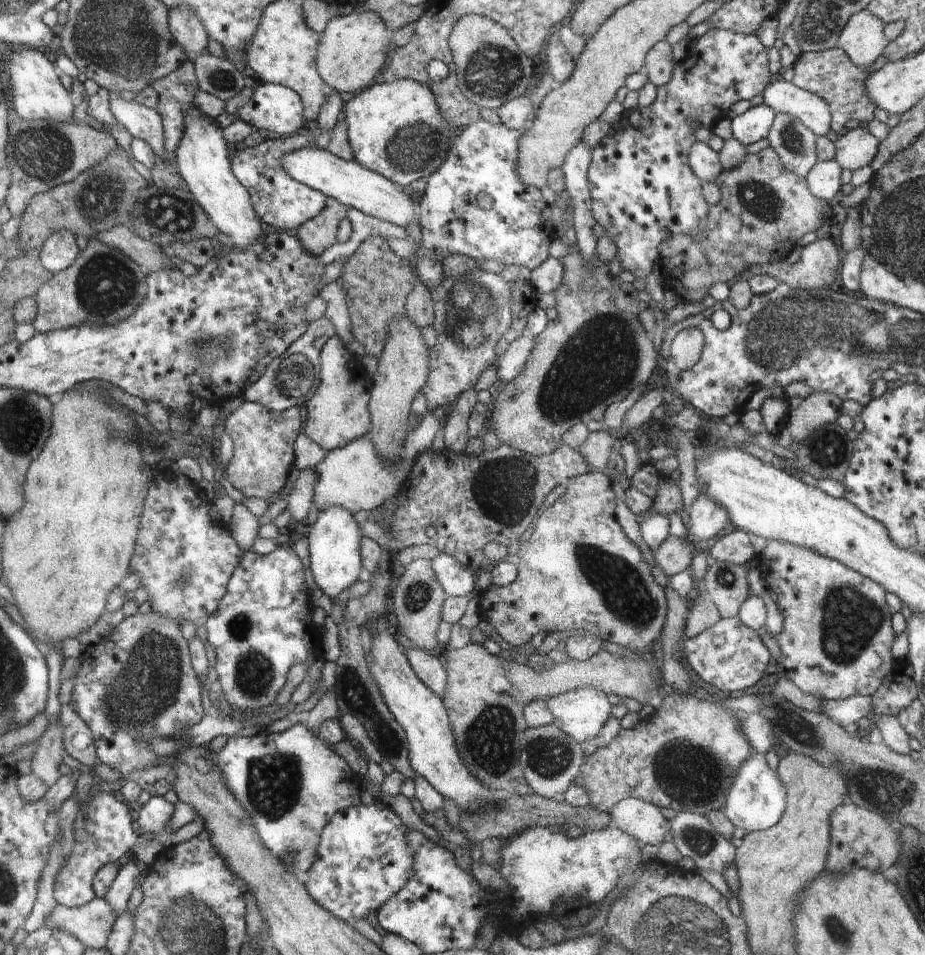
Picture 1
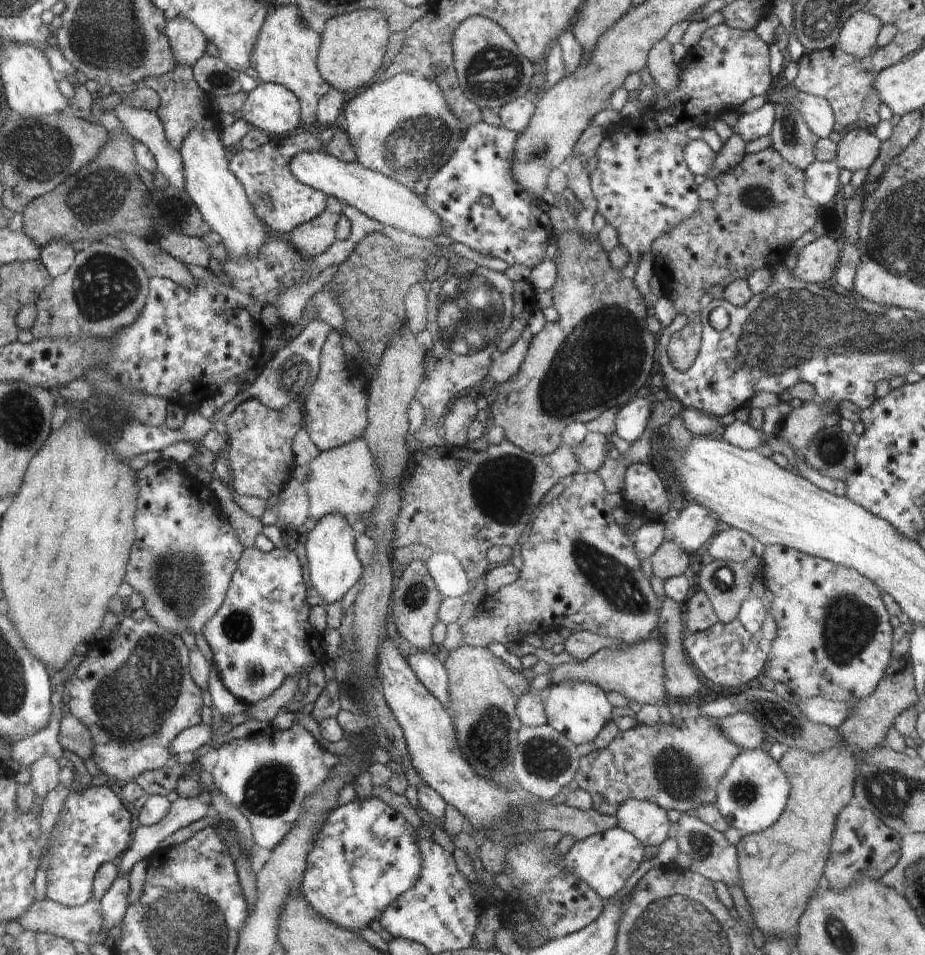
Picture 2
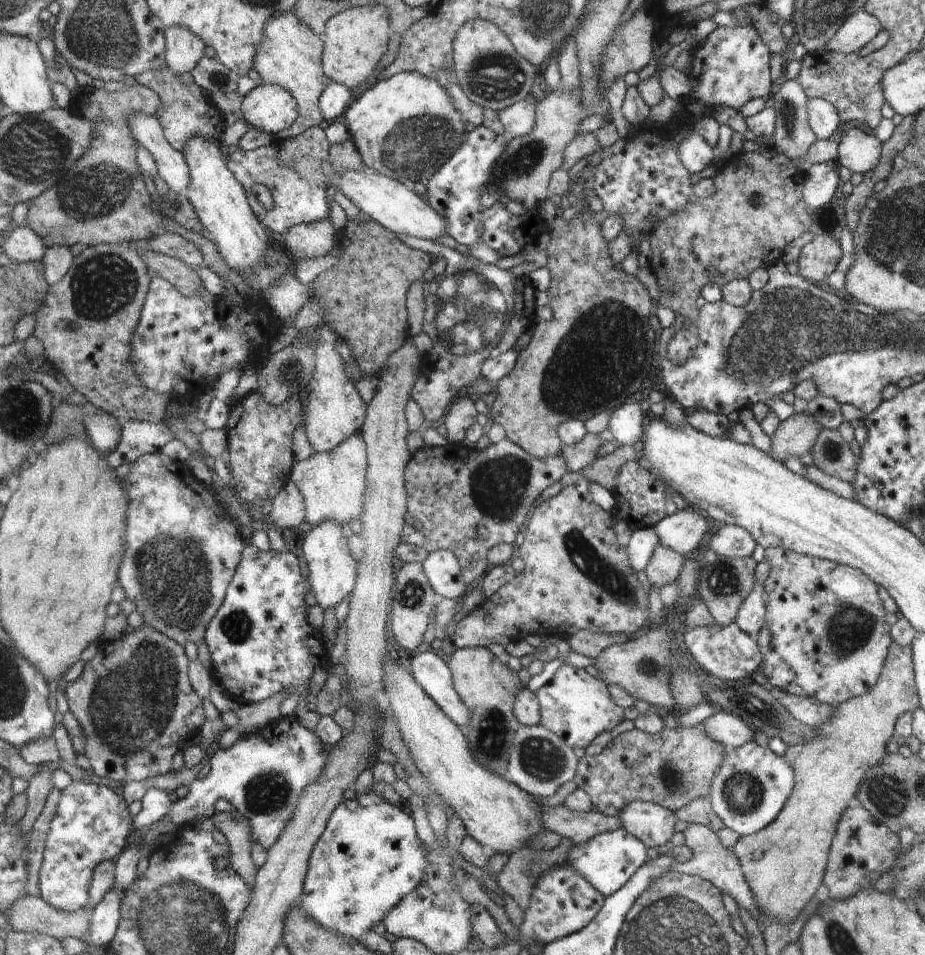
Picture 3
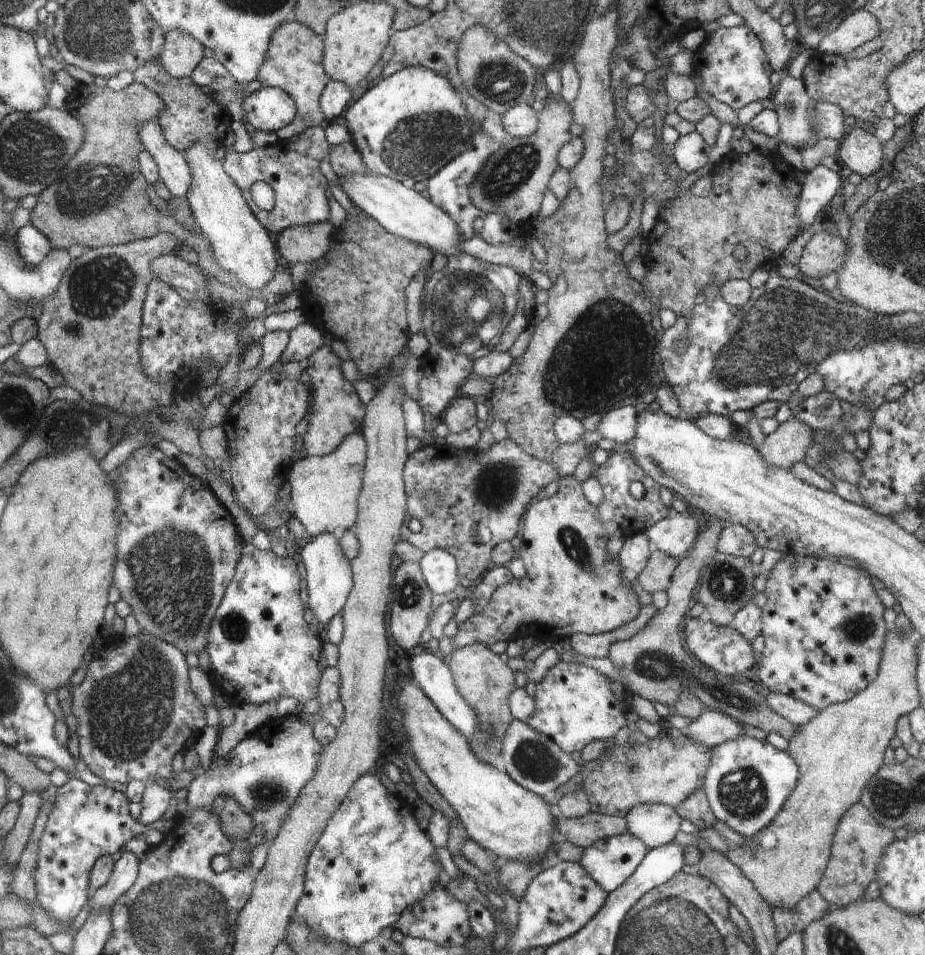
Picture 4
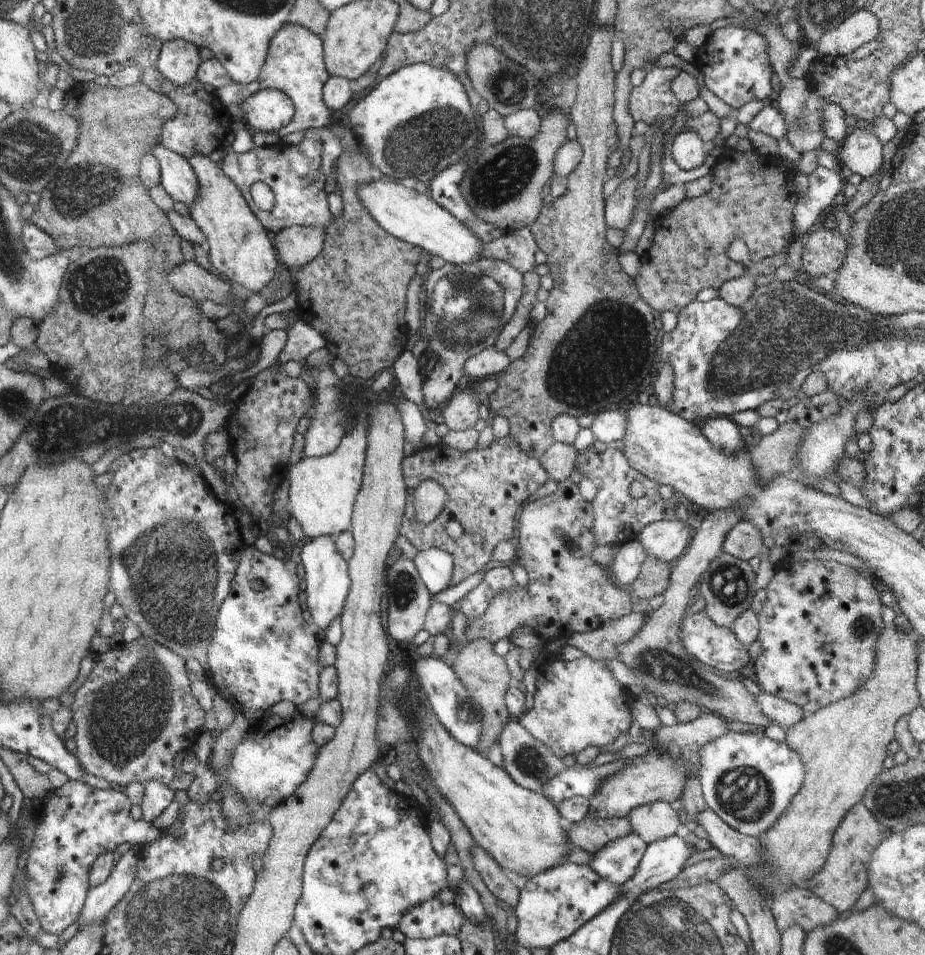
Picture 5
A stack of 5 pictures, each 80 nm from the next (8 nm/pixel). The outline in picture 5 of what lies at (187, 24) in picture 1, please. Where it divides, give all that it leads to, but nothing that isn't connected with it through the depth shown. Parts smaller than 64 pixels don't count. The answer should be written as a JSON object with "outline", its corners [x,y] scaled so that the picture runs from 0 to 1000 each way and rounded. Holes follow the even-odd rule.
{"outline":[[[187,41],[174,48],[170,71],[175,81],[192,90],[209,87],[216,68],[216,57],[212,47],[204,43]]]}

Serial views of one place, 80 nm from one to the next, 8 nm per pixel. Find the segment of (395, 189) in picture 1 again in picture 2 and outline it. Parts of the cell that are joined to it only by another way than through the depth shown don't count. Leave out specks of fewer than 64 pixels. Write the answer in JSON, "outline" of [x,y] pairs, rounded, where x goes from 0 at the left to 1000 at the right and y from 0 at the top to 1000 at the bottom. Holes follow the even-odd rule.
{"outline":[[[354,158],[323,159],[316,164],[312,173],[317,183],[326,193],[348,200],[352,205],[364,207],[372,215],[386,218],[415,236],[438,241],[461,254],[476,243],[475,228],[459,215],[456,206],[416,181],[396,176],[389,169],[375,171]]]}

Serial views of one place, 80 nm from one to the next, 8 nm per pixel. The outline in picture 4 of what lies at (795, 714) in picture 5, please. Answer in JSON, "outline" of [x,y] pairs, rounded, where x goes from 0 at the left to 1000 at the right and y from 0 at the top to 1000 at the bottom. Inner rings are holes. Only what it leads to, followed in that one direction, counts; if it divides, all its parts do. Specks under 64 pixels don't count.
{"outline":[[[832,726],[828,733],[835,743],[862,761],[870,759],[885,747],[883,741],[845,726]]]}

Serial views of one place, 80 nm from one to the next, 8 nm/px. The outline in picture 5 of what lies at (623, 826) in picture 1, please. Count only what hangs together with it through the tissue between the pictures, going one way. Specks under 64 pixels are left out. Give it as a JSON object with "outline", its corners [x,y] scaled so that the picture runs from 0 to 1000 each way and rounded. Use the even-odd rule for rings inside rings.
{"outline":[[[717,839],[690,845],[678,855],[684,871],[699,885],[738,871],[732,850],[723,841]]]}

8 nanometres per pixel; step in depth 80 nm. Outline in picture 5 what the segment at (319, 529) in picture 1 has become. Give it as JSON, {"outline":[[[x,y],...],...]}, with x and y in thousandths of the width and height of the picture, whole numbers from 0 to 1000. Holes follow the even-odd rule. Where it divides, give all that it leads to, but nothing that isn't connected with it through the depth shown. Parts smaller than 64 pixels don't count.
{"outline":[[[348,561],[339,565],[331,565],[325,577],[325,593],[330,599],[333,646],[336,652],[344,658],[344,664],[352,664],[354,658],[361,648],[370,643],[373,637],[374,622],[378,618],[378,604],[372,583],[361,572],[360,563]]]}

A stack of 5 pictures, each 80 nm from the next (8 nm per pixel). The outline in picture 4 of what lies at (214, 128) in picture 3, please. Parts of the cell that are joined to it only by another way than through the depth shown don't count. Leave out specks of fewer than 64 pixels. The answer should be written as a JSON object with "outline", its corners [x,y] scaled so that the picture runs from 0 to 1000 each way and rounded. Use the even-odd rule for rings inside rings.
{"outline":[[[164,63],[149,70],[144,76],[146,86],[158,89],[166,94],[178,107],[179,115],[175,115],[171,121],[179,149],[189,156],[199,160],[209,153],[210,150],[218,150],[227,157],[238,154],[244,139],[250,134],[248,117],[231,103],[229,97],[223,97],[218,91],[212,88],[206,81],[190,83],[179,75],[173,63]]]}

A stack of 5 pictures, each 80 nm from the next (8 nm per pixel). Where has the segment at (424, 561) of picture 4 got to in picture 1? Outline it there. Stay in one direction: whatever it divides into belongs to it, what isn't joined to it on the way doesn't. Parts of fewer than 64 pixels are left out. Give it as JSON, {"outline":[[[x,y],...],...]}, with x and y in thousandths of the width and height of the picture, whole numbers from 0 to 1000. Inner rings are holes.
{"outline":[[[476,579],[471,584],[468,584],[466,591],[484,624],[510,624],[515,606],[510,597],[482,579]]]}

